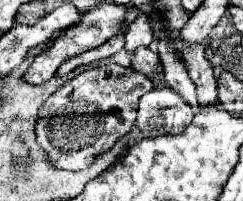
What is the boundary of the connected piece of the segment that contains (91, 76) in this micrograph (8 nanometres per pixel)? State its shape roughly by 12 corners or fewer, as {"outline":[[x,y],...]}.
{"outline":[[112,62],[42,104],[54,168],[92,166],[132,130],[152,80]]}

